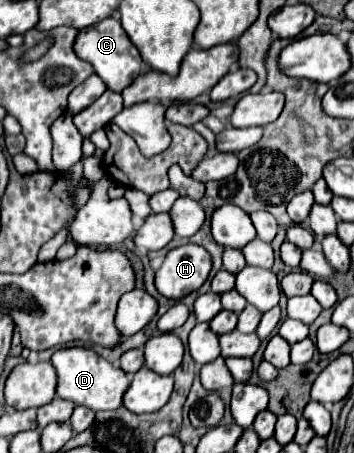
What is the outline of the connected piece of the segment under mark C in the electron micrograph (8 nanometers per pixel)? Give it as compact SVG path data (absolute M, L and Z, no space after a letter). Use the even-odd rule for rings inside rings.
M107 17L93 27L81 29L81 33L77 35L77 41L75 41L75 53L93 65L95 73L101 77L101 81L107 85L107 89L123 91L141 75L143 59L141 59L139 51L135 49L135 45L131 43L131 39L127 37L121 23L113 17Z

